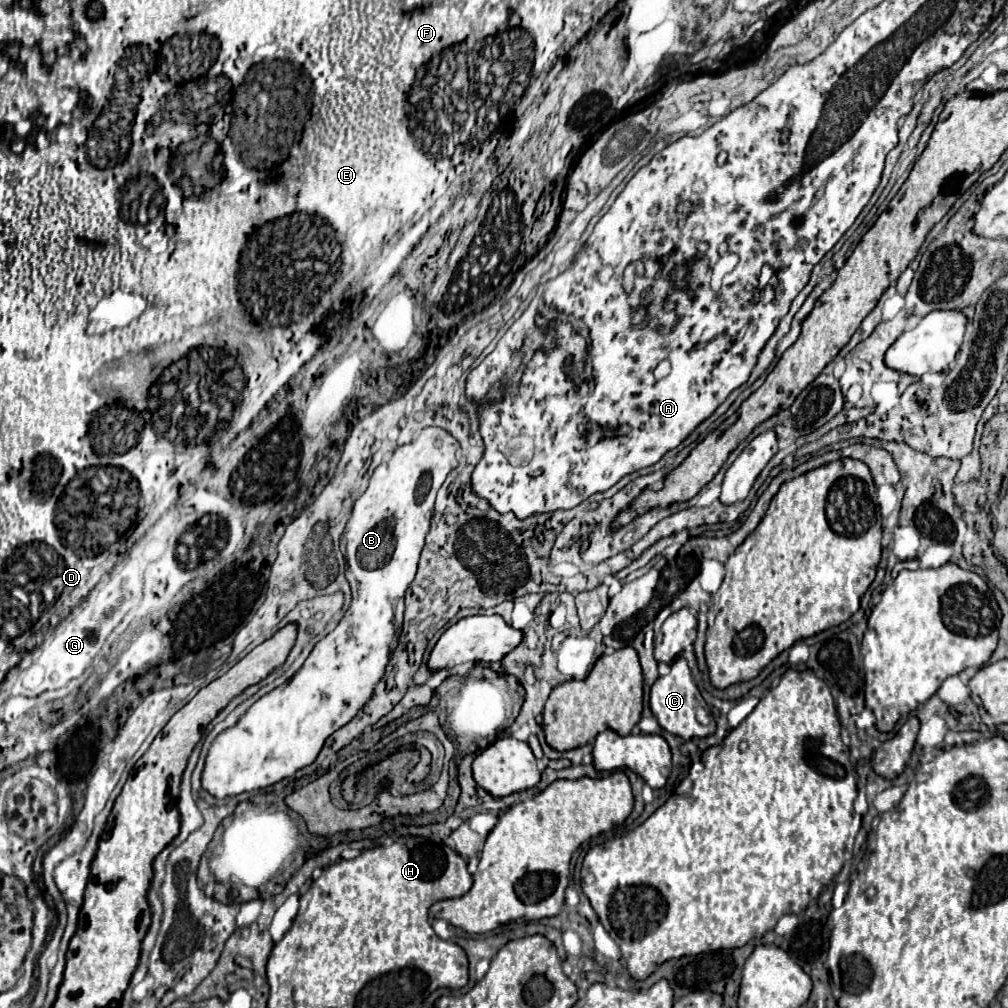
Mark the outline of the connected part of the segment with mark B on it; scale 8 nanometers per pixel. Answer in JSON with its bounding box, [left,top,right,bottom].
[201,426,459,798]

